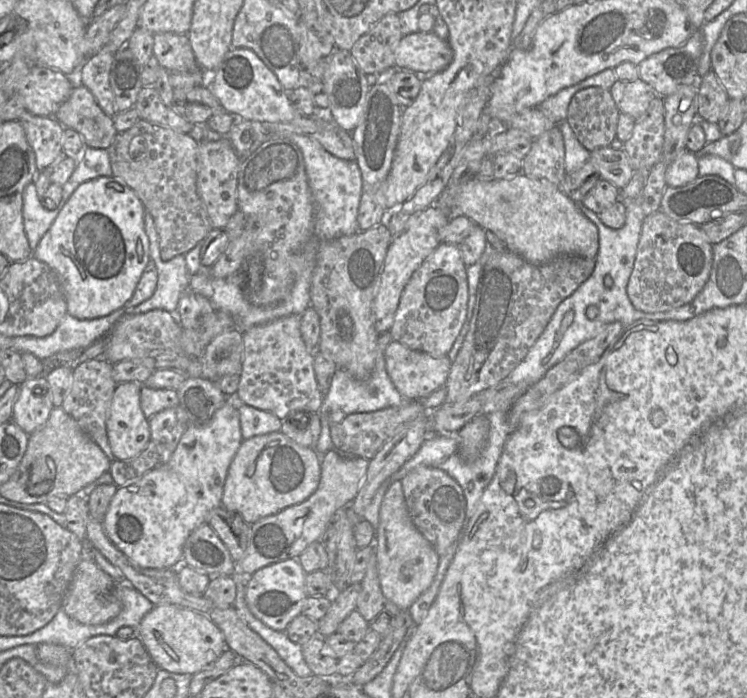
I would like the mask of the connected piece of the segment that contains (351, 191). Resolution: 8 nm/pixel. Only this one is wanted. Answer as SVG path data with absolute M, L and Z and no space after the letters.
M262 123L262 126L268 130L271 136L287 137L302 152L314 206L314 235L320 242L359 232L357 215L362 195L362 178L356 161L343 160L333 156L314 138L292 133L291 125Z

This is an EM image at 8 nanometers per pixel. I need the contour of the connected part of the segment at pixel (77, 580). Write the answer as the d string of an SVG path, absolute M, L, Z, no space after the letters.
M84 556L65 593L62 609L70 618L82 624L104 624L118 616L122 610L122 603L117 597L116 584L116 581L104 572L91 557Z

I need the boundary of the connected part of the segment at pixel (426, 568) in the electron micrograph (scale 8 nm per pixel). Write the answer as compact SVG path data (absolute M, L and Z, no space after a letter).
M394 481L383 497L373 546L383 595L401 610L408 610L433 582L439 556L431 543L415 527L400 481Z

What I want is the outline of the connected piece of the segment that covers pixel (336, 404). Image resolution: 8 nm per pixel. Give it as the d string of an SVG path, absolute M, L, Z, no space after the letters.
M389 331L379 334L376 347L375 365L369 378L365 380L355 379L344 369L337 369L334 373L331 385L327 393L324 395L323 404L319 411L322 429L319 440L315 445L315 449L320 455L324 455L333 449L333 443L330 435L331 426L333 424L331 424L329 420L329 416L332 412L342 411L346 415L352 413L373 412L387 407L401 406L407 402L416 401L403 397L395 388L388 376L385 366L384 352L388 344L392 341L393 339Z

